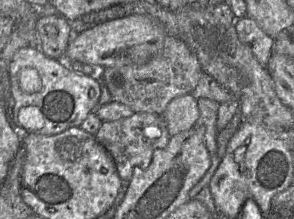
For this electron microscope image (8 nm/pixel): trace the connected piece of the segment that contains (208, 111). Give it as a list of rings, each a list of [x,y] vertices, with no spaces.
[[[202,97],[197,99],[197,104],[200,115],[196,125],[200,127],[203,126],[205,145],[211,158],[211,165],[200,181],[189,191],[190,198],[195,198],[205,186],[209,186],[213,175],[222,161],[217,154],[218,132],[216,128],[217,113],[220,103],[212,99]]]

